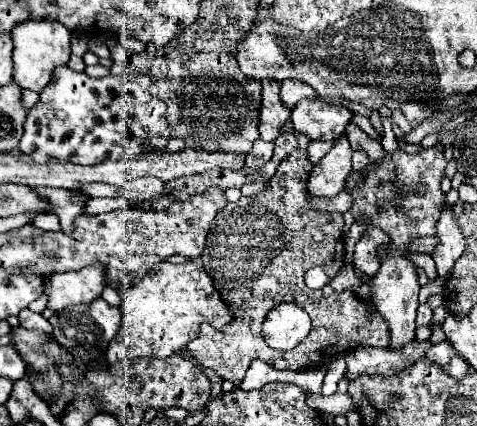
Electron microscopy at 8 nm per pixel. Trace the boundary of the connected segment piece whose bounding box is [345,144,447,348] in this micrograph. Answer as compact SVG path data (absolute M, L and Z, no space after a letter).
M435 144L431 150L415 154L395 150L385 152L379 162L369 164L361 174L351 172L345 182L345 192L353 198L351 214L355 224L365 222L365 226L379 226L389 236L389 244L379 250L381 268L371 280L371 292L377 312L389 324L391 348L401 348L415 338L415 310L419 306L417 294L421 286L417 282L417 266L407 254L411 254L413 240L437 236L437 220L445 204L445 192L441 190L445 166L447 160L443 144Z

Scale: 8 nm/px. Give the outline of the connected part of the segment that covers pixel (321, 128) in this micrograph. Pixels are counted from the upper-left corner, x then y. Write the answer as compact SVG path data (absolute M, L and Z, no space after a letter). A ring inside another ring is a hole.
M305 98L295 104L293 128L309 140L337 140L351 122L353 112L345 106L329 106L321 98Z

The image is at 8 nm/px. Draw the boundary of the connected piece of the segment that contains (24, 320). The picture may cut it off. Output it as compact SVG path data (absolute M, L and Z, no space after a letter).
M25 308L25 310L19 314L19 322L21 322L23 328L29 328L29 330L41 330L41 332L45 332L49 338L53 338L53 330L51 330L49 320L45 320L41 314L31 312L29 308Z

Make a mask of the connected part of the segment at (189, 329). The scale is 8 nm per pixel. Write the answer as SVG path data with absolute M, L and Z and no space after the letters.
M193 260L187 264L163 262L161 270L151 270L143 280L125 288L121 298L123 322L115 340L107 348L103 360L107 366L121 360L137 362L139 358L167 358L199 334L199 324L209 322L211 326L221 328L233 318L231 304L223 302L223 296L217 294L203 264Z

